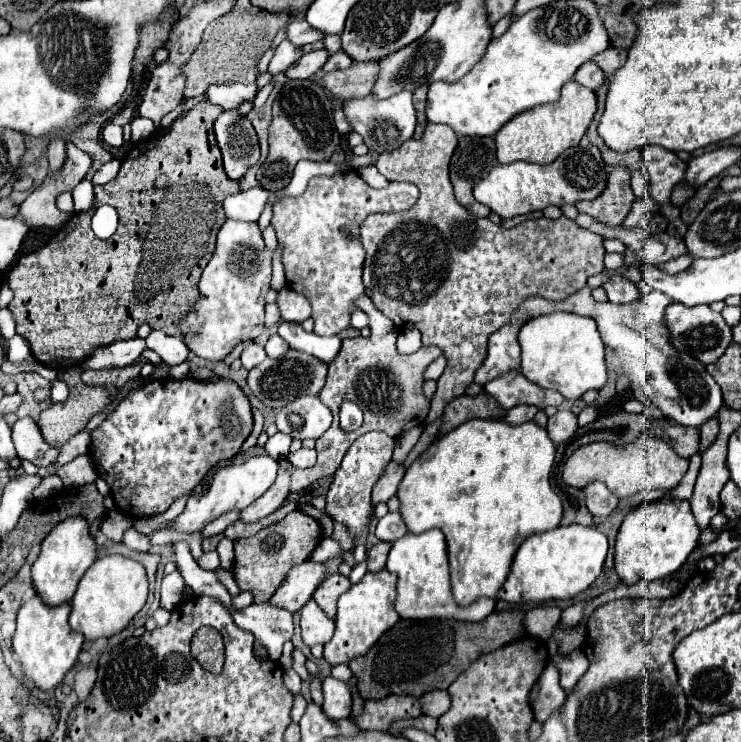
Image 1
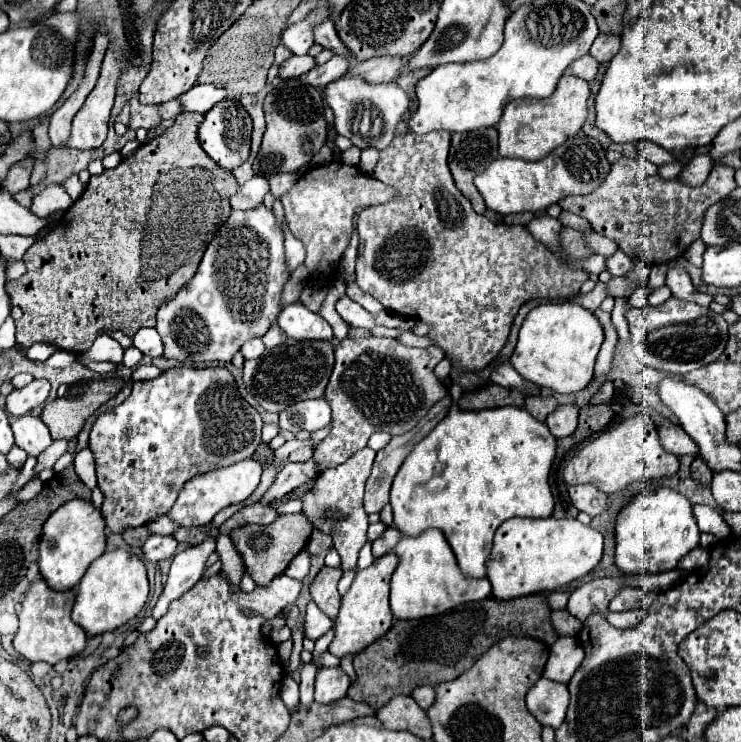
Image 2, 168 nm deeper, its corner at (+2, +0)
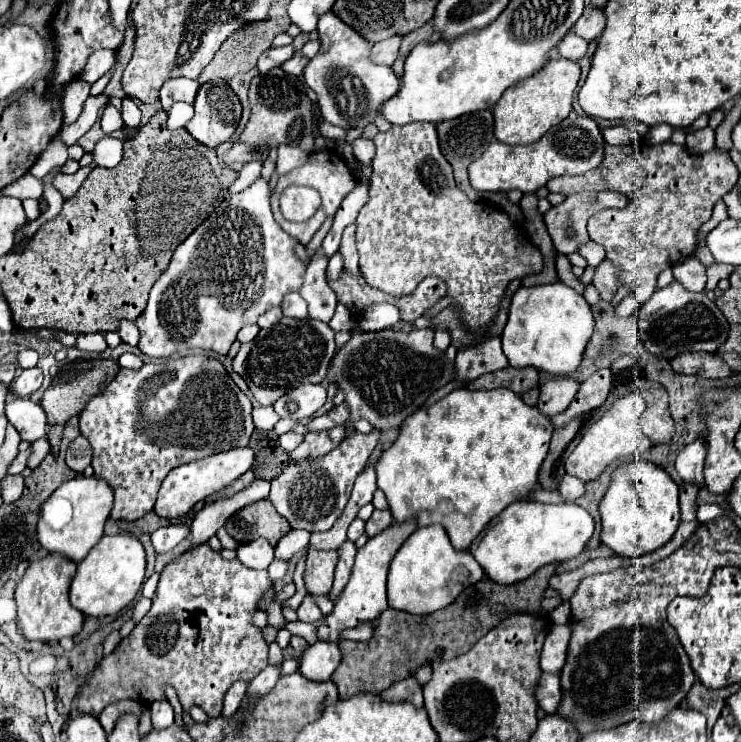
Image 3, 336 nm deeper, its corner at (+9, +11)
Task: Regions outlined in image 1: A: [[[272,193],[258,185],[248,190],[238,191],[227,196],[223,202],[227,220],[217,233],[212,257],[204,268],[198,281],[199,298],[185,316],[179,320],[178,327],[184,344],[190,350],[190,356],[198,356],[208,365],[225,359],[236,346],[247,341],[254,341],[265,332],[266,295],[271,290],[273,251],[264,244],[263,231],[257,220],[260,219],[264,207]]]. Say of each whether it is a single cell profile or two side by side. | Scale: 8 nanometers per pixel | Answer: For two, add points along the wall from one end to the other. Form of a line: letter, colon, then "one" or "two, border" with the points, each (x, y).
A: two, border (227, 219), (242, 220), (256, 222)

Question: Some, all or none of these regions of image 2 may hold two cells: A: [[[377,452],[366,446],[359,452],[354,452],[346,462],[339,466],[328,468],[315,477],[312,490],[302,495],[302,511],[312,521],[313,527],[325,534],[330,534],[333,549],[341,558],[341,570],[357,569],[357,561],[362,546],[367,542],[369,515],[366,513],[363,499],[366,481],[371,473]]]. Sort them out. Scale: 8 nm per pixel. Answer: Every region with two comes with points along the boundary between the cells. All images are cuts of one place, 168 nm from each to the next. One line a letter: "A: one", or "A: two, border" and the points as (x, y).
A: one

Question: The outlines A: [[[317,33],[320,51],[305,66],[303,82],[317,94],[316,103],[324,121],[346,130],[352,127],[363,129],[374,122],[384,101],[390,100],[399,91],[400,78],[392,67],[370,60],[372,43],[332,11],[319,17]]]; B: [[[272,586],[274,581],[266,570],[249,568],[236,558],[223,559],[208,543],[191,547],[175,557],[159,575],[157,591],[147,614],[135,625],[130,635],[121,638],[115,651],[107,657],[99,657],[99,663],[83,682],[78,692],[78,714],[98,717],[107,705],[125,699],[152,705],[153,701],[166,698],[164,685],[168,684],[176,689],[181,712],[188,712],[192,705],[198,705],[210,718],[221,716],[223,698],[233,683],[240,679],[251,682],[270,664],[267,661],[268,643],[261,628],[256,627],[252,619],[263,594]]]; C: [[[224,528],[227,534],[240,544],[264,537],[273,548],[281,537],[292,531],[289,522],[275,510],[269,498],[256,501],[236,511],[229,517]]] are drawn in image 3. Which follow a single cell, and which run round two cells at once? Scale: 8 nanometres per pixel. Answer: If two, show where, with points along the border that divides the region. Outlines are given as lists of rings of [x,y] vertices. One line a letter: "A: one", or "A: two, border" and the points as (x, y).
A: one
B: one
C: one

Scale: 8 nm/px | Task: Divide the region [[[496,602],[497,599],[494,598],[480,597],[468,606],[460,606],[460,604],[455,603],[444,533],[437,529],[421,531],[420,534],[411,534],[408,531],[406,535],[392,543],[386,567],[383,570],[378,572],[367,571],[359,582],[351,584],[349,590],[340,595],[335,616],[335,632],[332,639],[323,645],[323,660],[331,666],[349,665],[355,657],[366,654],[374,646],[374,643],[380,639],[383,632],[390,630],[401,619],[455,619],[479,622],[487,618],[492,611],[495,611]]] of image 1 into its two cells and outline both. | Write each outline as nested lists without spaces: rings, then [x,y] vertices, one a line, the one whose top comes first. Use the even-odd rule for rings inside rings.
[[[441,530],[421,531],[420,534],[411,534],[408,531],[392,543],[385,568],[397,577],[394,609],[400,615],[400,619],[455,619],[479,622],[495,611],[497,599],[494,598],[480,597],[468,606],[455,603],[447,545]]]
[[[385,567],[378,572],[367,571],[359,582],[351,584],[349,590],[340,595],[335,616],[335,632],[332,639],[323,645],[323,660],[327,664],[349,665],[355,657],[366,654],[383,632],[387,632],[401,620],[394,609],[396,581],[396,575]]]

